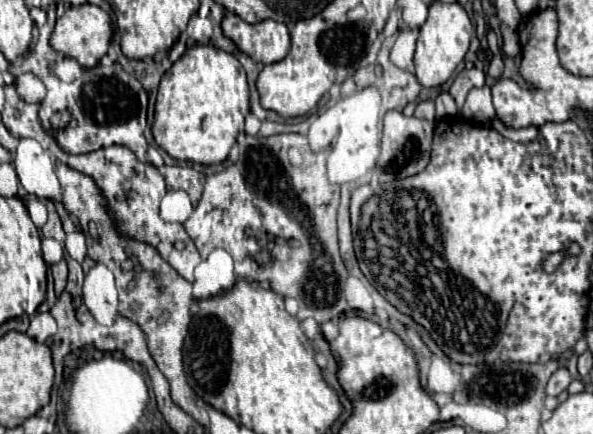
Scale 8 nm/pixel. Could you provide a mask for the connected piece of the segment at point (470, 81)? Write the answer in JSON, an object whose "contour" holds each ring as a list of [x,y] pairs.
{"contour":[[[464,69],[464,71],[460,71],[458,75],[456,75],[456,79],[454,79],[454,83],[450,85],[450,89],[448,89],[448,93],[452,95],[452,99],[456,101],[456,105],[458,105],[458,109],[464,105],[464,99],[466,99],[466,95],[468,95],[468,91],[472,89],[472,87],[482,87],[484,85],[484,71],[480,71],[480,69]]]}

